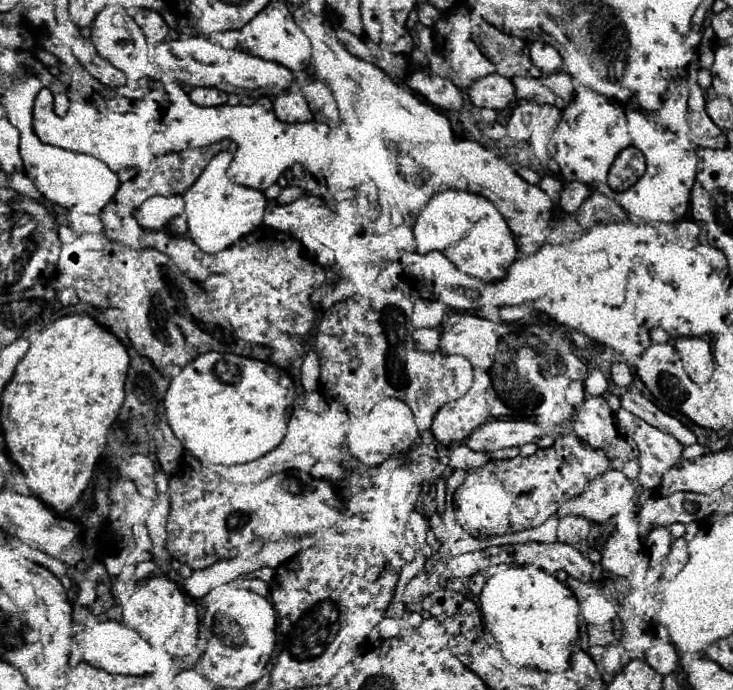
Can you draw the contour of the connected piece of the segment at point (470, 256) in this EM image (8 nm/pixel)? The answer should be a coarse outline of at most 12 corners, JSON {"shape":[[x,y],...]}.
{"shape":[[432,195],[412,231],[462,273],[502,279],[514,235],[482,195]]}

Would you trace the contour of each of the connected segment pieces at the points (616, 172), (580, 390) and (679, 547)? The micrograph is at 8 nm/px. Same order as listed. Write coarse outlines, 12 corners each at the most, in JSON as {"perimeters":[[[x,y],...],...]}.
{"perimeters":[[[624,147],[608,173],[612,191],[626,191],[646,171],[640,149]],[[572,381],[566,389],[566,401],[580,405],[586,395],[584,385]],[[672,539],[662,577],[672,579],[686,561],[686,541]]]}

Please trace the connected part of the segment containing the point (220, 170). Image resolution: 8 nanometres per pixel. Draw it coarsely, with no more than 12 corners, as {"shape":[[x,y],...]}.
{"shape":[[216,153],[184,193],[192,241],[206,253],[262,225],[268,199],[228,179]]}

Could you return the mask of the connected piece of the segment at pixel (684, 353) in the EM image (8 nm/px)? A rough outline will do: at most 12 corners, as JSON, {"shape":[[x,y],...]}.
{"shape":[[678,337],[674,347],[690,379],[704,385],[716,367],[700,337]]}

